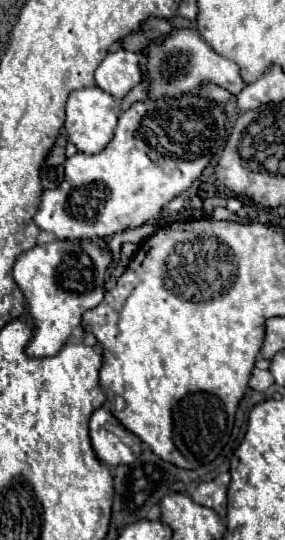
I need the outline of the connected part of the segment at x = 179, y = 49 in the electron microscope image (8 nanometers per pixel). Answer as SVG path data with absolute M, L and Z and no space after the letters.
M173 30L163 44L149 44L145 50L145 56L149 60L149 78L155 80L149 98L159 96L177 96L183 92L201 94L201 82L209 80L215 82L229 92L241 92L247 84L239 74L239 66L233 60L227 60L219 56L207 42L203 42L193 30Z

